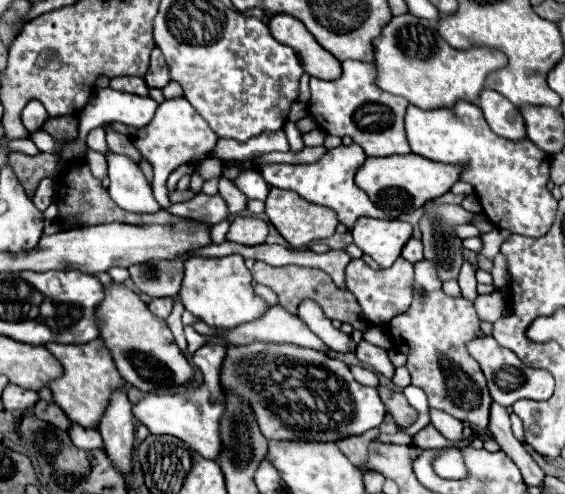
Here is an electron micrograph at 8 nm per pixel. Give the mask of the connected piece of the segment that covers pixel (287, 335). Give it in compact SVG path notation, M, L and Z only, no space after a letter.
M277 306L269 308L265 316L231 330L209 327L202 320L196 321L192 327L204 336L217 334L225 338L229 344L253 344L259 340L267 340L267 342L287 342L327 352L327 346L303 324L299 316L289 316L287 312L283 312L283 308Z

